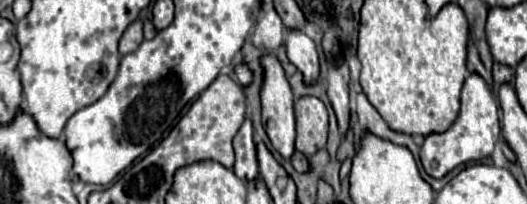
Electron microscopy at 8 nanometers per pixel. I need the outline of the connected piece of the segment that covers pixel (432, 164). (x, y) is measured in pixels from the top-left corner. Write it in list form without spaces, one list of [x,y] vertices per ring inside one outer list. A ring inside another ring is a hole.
[[[470,74],[462,88],[462,108],[456,122],[442,134],[426,136],[424,146],[420,148],[420,162],[432,178],[444,178],[456,166],[480,160],[492,154],[494,144],[500,136],[500,118],[498,118],[498,102],[494,90],[476,74]]]

